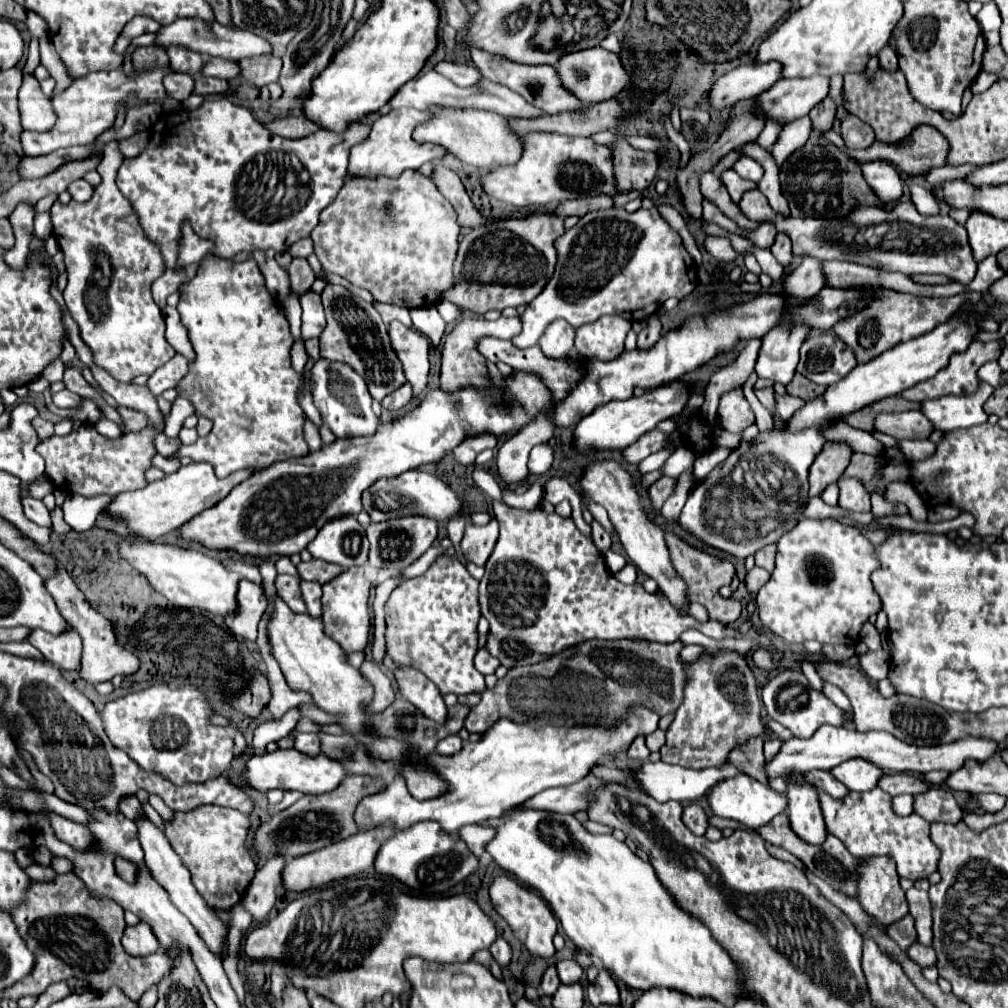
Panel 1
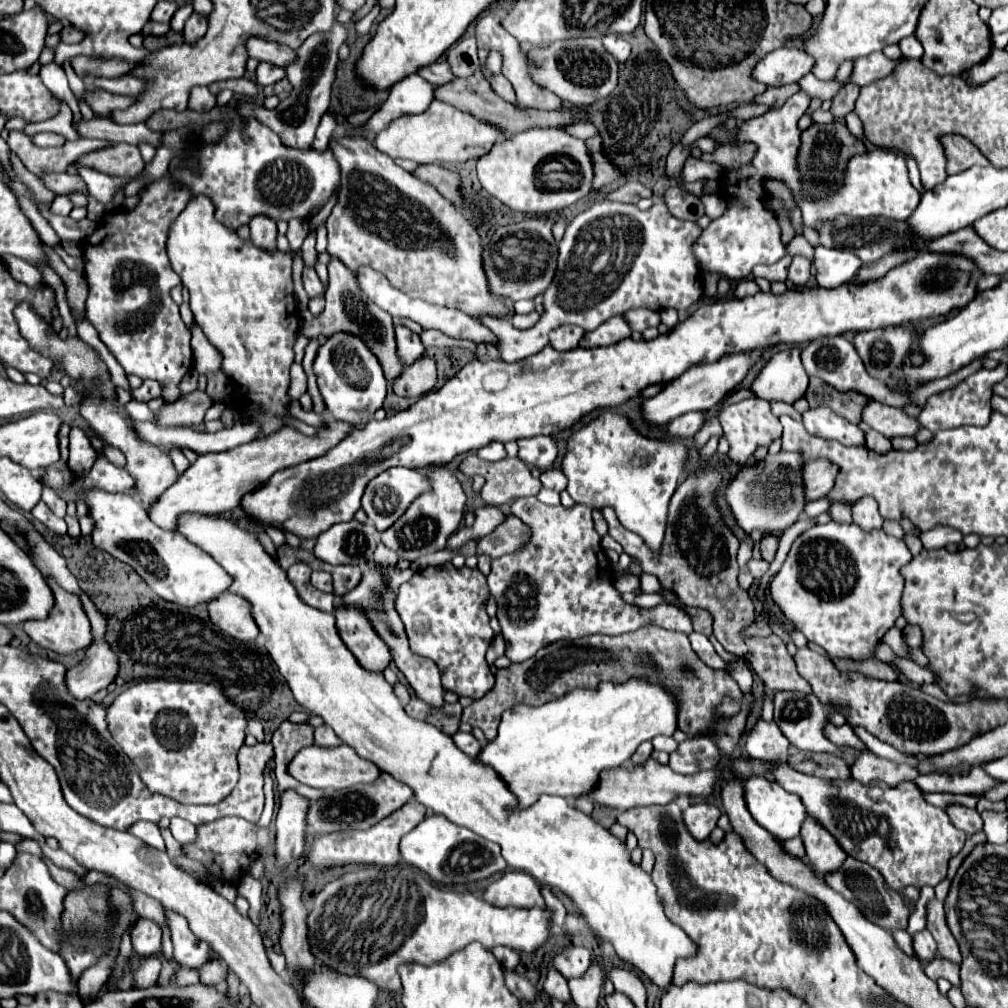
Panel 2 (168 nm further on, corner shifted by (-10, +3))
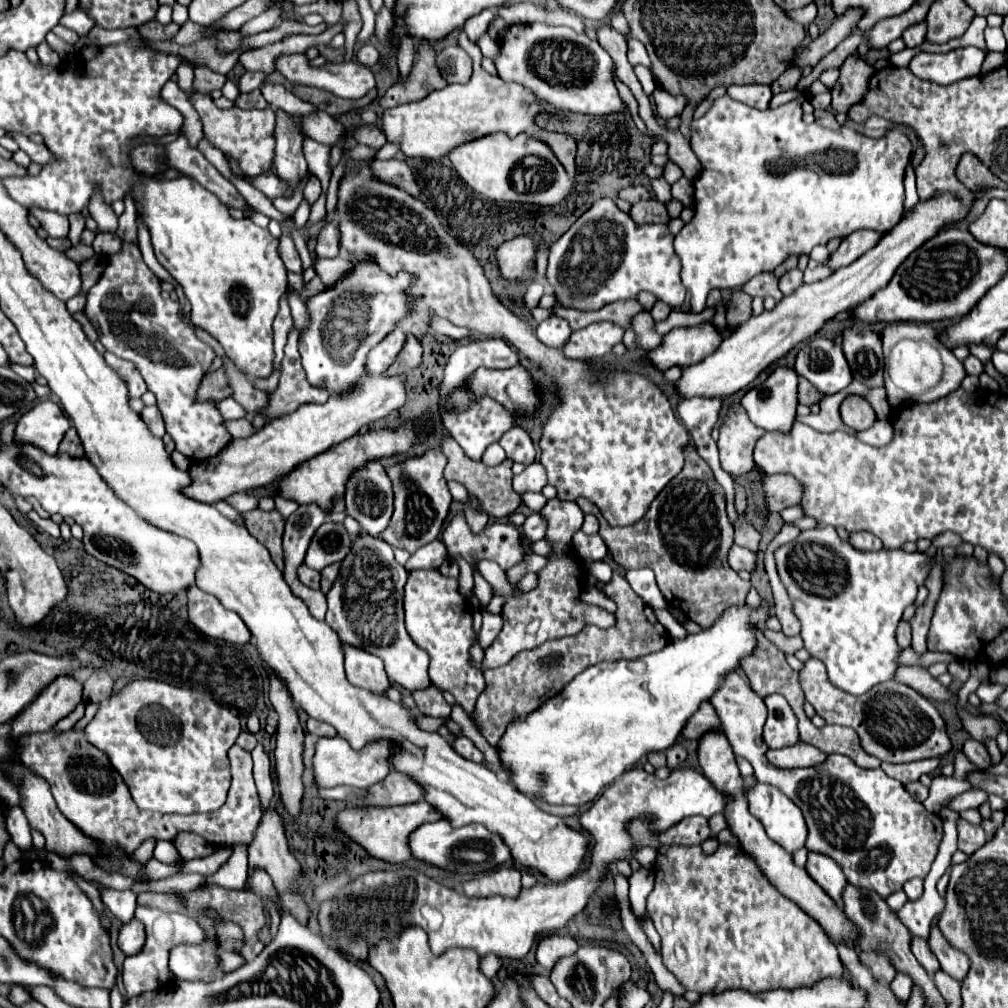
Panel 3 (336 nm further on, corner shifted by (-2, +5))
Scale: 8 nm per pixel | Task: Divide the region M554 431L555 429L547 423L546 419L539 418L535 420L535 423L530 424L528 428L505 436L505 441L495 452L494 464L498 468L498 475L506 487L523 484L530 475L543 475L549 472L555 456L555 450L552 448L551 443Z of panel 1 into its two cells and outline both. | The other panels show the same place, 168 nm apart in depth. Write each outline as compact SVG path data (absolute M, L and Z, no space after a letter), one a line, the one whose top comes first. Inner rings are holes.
M539 418L528 428L505 436L505 441L495 452L494 464L506 487L523 484L530 477L527 465L531 449L534 445L553 441L554 431L546 419Z
M551 442L534 445L531 449L527 468L530 475L543 475L549 472L554 462L555 450Z

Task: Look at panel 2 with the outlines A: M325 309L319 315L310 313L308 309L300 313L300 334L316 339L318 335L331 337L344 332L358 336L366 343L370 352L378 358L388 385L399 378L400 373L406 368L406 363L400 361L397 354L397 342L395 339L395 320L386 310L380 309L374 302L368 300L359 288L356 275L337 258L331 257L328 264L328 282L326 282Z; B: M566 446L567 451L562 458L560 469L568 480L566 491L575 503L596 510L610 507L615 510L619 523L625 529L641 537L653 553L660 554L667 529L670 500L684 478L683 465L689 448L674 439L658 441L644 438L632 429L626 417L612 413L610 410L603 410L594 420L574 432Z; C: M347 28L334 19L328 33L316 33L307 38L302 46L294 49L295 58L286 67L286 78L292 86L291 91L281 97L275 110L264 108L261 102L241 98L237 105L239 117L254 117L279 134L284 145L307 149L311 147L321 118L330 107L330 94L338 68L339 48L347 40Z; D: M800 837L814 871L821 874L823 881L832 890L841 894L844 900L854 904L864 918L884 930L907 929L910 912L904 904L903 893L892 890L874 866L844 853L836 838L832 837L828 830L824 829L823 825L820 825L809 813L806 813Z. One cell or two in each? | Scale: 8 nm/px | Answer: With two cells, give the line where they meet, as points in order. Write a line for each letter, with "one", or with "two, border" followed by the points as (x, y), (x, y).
A: one
B: one
C: one
D: two, border (847, 855), (839, 868), (832, 872), (821, 874)

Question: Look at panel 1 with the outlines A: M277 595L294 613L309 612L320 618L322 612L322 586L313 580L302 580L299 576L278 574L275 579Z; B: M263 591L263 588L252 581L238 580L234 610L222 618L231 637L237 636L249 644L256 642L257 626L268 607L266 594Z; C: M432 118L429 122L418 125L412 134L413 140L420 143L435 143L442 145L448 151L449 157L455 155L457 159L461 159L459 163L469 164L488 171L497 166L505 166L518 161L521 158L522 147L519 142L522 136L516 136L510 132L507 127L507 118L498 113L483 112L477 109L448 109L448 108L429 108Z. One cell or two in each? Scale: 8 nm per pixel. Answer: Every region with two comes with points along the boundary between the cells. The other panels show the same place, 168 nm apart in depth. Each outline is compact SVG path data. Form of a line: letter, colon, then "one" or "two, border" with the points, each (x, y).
A: two, border (302, 580), (299, 583), (299, 588), (307, 611)
B: one
C: one

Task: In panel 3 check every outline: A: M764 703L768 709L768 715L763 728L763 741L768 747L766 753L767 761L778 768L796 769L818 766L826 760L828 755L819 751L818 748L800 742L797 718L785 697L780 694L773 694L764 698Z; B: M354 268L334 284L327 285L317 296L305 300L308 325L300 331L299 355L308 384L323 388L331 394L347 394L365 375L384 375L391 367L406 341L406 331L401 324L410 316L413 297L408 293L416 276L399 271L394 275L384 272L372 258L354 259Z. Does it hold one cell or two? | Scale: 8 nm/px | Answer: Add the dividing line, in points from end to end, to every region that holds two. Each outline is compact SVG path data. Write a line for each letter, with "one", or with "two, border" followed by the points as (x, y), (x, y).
A: two, border (799, 741), (789, 746), (768, 749)
B: two, border (400, 326), (396, 326), (368, 352), (364, 361), (364, 368), (368, 374)

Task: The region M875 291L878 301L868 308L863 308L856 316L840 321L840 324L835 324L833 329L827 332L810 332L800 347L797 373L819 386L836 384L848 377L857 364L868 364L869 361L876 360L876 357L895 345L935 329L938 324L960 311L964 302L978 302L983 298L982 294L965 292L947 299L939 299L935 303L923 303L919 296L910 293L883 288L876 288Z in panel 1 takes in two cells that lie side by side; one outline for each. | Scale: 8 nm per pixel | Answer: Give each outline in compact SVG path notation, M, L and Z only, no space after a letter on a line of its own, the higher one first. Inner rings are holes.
M876 288L875 291L878 294L876 303L863 308L862 312L856 316L840 321L840 324L835 324L832 329L841 341L853 349L858 364L868 364L869 361L876 360L876 357L881 356L883 352L892 349L895 345L935 329L938 324L947 321L951 315L960 311L964 302L978 302L983 298L982 294L965 292L947 297L947 299L939 299L935 303L923 303L919 296L910 293L883 288Z
M832 330L811 331L800 347L796 372L813 384L830 386L848 377L857 364L853 349Z

